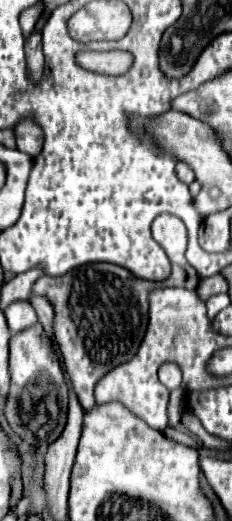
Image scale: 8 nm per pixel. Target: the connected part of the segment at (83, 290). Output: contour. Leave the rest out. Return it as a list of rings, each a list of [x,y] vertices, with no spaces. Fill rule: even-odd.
[[[174,248],[172,276],[162,282],[142,280],[122,266],[96,262],[74,268],[64,276],[42,276],[32,286],[32,292],[48,298],[54,308],[56,340],[60,344],[74,392],[84,410],[90,410],[96,404],[96,382],[112,368],[128,362],[138,352],[148,326],[148,294],[156,288],[168,286],[180,286],[188,290],[198,286],[200,276],[188,266],[184,250],[186,248]]]

